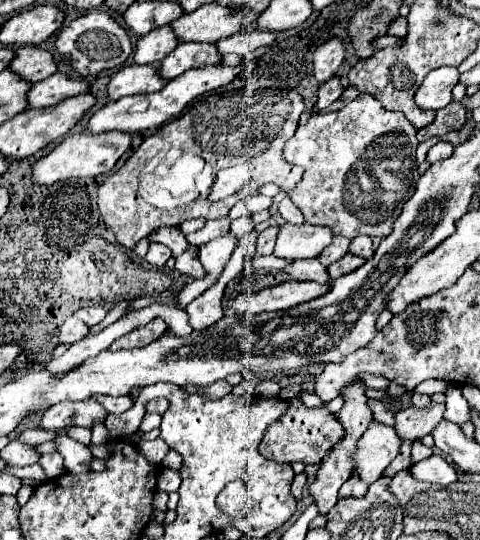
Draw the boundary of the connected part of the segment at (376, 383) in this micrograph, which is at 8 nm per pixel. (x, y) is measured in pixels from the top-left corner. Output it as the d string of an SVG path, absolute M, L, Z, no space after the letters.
M360 373L358 377L368 386L370 389L386 391L389 386L389 380L377 375L369 373Z

